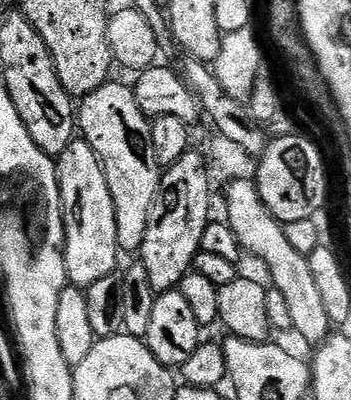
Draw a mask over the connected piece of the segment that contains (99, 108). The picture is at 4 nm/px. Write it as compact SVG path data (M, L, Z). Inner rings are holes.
M108 81L93 93L82 96L77 103L78 134L97 153L103 166L105 181L113 197L117 217L117 241L120 252L138 252L145 241L145 225L149 225L149 205L157 197L161 168L151 144L149 116L137 105L130 86Z

